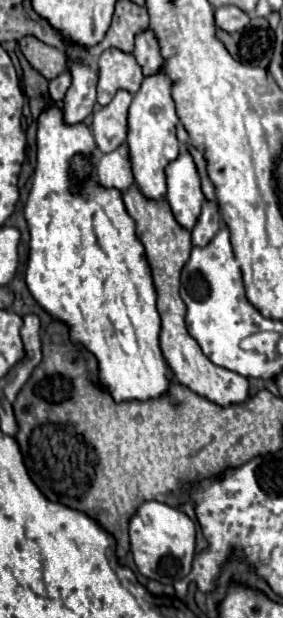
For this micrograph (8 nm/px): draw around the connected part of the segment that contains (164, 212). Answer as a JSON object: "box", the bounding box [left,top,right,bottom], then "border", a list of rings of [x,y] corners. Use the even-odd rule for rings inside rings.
{"box":[122,184,250,408],"border":[[[136,184],[124,192],[122,200],[124,200],[128,214],[136,222],[136,236],[144,244],[146,258],[148,258],[148,264],[152,268],[152,278],[154,278],[154,286],[156,286],[156,294],[158,294],[158,312],[162,318],[160,348],[162,348],[162,354],[164,354],[172,374],[176,376],[176,380],[180,384],[184,384],[186,388],[190,388],[198,396],[202,396],[218,406],[226,408],[226,406],[246,402],[248,400],[248,386],[250,386],[248,378],[212,364],[204,356],[204,352],[200,350],[198,342],[188,334],[186,324],[184,324],[186,304],[180,298],[178,290],[180,290],[180,272],[182,272],[184,264],[188,262],[190,250],[192,250],[190,232],[184,230],[182,226],[178,226],[178,222],[174,220],[174,216],[170,212],[170,206],[164,198],[160,202],[148,202],[140,194],[140,190],[136,190]]]}

